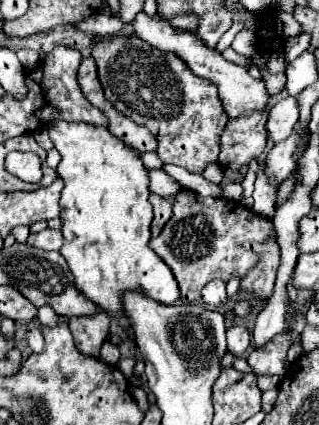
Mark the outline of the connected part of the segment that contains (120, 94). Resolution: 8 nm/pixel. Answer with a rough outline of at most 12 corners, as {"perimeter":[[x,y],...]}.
{"perimeter":[[135,35],[101,37],[107,101],[163,163],[217,161],[217,87]]}

